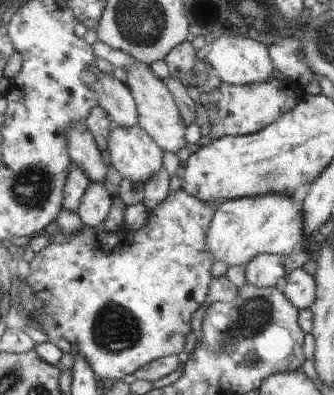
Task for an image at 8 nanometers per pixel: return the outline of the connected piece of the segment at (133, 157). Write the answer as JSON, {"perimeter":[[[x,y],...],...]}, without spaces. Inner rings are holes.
{"perimeter":[[[112,123],[108,135],[111,164],[129,182],[143,182],[153,178],[164,167],[164,152],[145,134],[140,125],[121,128]]]}

